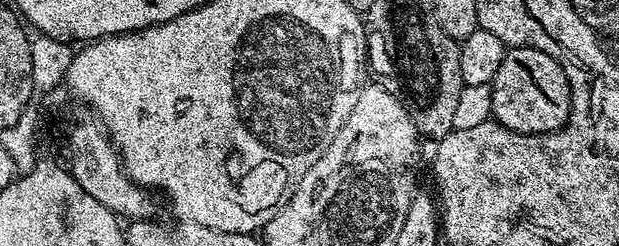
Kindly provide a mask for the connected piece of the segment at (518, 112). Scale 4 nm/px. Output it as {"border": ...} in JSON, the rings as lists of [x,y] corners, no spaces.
{"border":[[[531,44],[511,47],[492,81],[491,117],[519,134],[552,134],[568,123],[572,93],[568,77],[556,58]]]}

